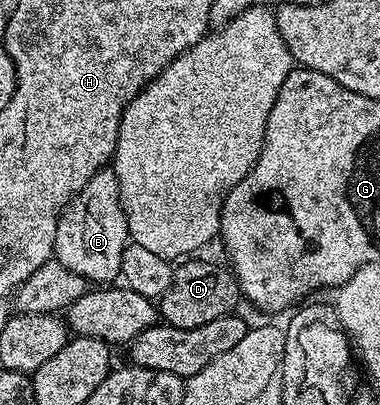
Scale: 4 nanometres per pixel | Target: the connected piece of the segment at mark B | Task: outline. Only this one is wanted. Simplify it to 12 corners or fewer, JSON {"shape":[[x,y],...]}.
{"shape":[[113,168],[62,212],[54,257],[87,283],[119,280],[129,241]]}

